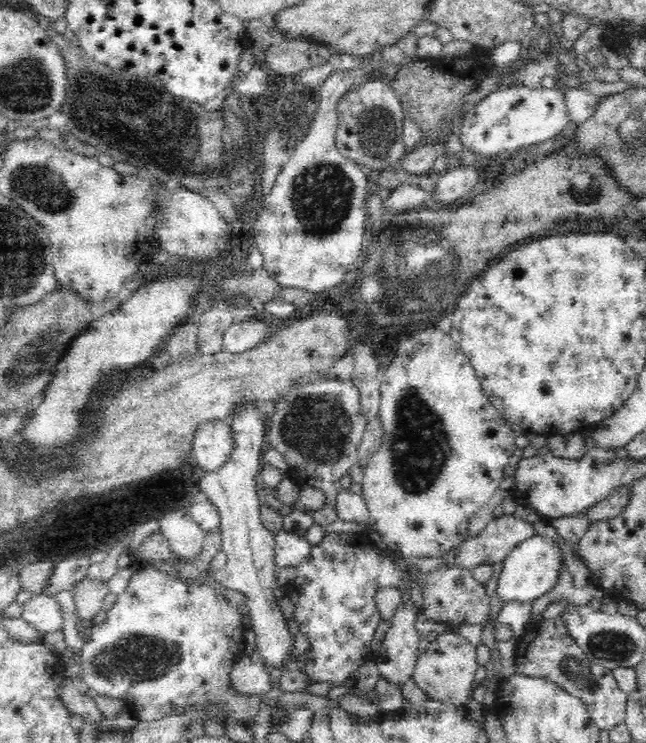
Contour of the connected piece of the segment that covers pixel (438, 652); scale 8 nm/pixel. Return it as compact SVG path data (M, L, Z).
M454 632L443 633L420 654L412 676L429 700L450 702L465 708L474 692L474 675L479 668L476 646Z

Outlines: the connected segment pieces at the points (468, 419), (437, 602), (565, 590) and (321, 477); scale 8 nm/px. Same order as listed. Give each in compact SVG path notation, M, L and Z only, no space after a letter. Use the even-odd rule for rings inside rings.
M438 328L436 330L418 332L412 338L400 342L400 348L398 348L398 354L396 354L394 362L382 372L381 403L378 417L384 424L385 436L380 446L377 447L376 452L372 454L372 458L369 458L368 464L363 468L362 495L369 510L369 524L372 525L374 531L382 536L384 542L390 548L396 550L399 556L407 560L412 557L442 557L469 537L468 525L470 518L498 490L498 486L500 486L500 482L504 478L504 468L508 466L507 462L510 460L510 456L518 453L516 437L519 436L519 430L506 422L499 411L496 410L496 407L489 401L488 396L484 396L482 386L480 386L480 382L476 378L476 372L470 368L470 362L464 356L464 352L460 350L460 346L450 338L450 334L446 334L446 332L438 330ZM434 412L438 412L444 422L438 422Z
M440 565L440 568L423 574L424 584L424 603L422 612L428 620L434 620L436 623L447 623L450 626L461 626L466 624L486 624L489 620L490 596L486 594L486 585L478 582L471 573L470 569L460 567L450 567Z
M562 565L558 582L554 585L554 588L550 592L546 592L544 596L540 596L540 598L536 598L531 602L531 617L539 616L549 604L568 601L574 605L587 605L588 601L597 595L602 597L599 590L592 583L578 590L573 585L570 574Z
M320 379L315 383L302 384L296 390L280 397L275 405L275 411L268 424L266 448L277 450L287 462L286 475L298 483L318 487L327 498L326 506L313 512L313 519L317 525L326 529L339 518L336 508L336 497L342 491L340 478L358 462L358 449L363 438L369 419L360 412L360 393L352 382L340 380Z

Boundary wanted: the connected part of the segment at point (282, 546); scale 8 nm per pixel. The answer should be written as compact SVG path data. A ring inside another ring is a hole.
M282 529L275 533L274 560L277 568L297 567L309 557L311 544L305 536Z

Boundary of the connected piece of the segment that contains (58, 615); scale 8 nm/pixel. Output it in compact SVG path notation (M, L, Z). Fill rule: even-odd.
M46 592L33 594L31 599L23 604L21 617L42 635L62 631L65 626L62 609L55 595Z

